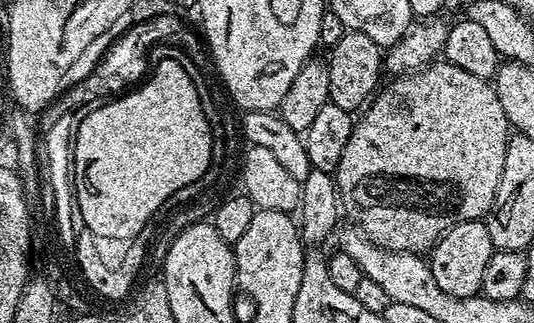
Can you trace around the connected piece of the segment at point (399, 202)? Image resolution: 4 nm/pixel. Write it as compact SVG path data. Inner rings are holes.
M434 62L434 72L426 70L426 76L419 76L417 71L402 74L402 84L391 83L387 87L388 89L384 88L369 101L368 107L354 121L352 138L348 138L348 146L344 146L344 154L340 158L336 183L341 203L343 205L350 204L355 218L358 219L357 227L376 246L387 248L393 252L426 254L452 226L456 226L460 222L483 219L490 212L492 202L496 198L496 186L500 186L500 174L504 174L504 158L512 129L504 114L504 106L500 106L500 98L496 94L493 83L476 78L476 74L468 74L468 70L458 72L458 69L460 66Z

